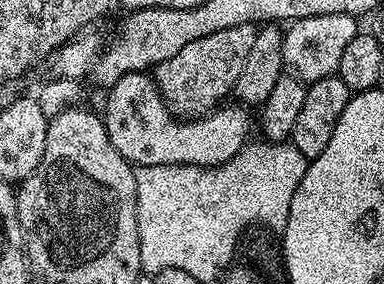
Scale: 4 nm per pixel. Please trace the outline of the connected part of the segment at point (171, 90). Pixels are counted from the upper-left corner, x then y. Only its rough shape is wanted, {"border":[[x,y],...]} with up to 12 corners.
{"border":[[258,28],[219,29],[152,68],[170,111],[192,121],[236,88]]}

